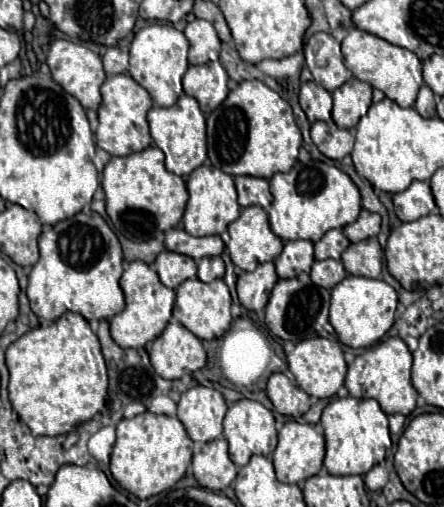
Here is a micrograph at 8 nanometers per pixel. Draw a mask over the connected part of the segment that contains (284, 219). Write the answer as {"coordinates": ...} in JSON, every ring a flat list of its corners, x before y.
{"coordinates":[[297,162,287,174,275,174,271,180,271,230,281,240,311,240,317,242,333,228,345,228,355,222,361,212,361,194,351,178,333,164]]}

